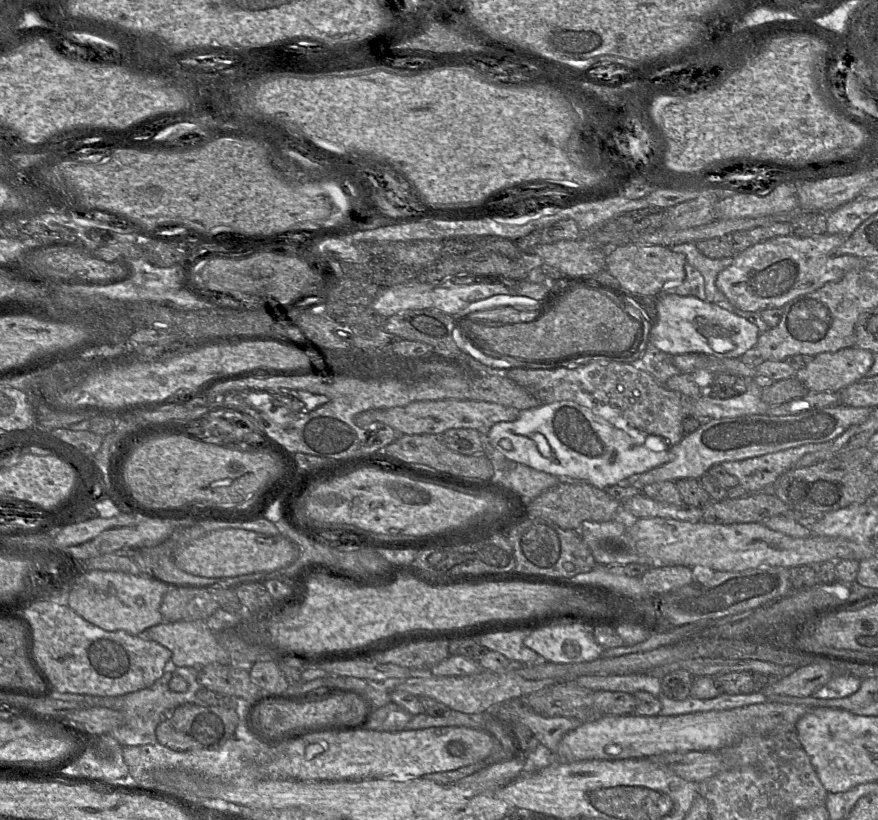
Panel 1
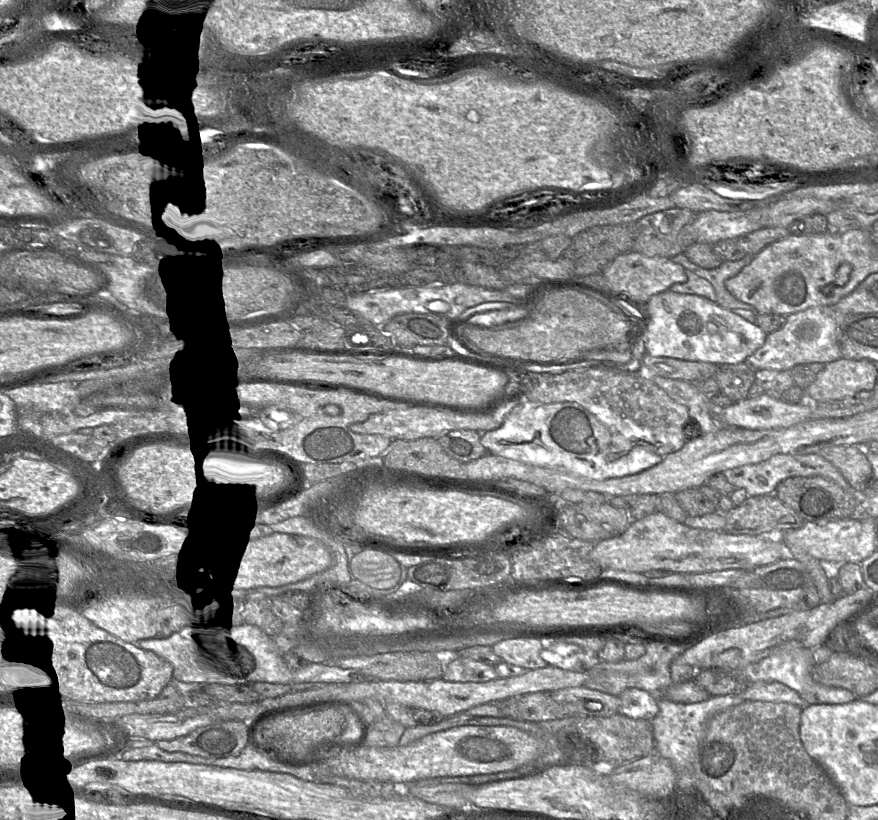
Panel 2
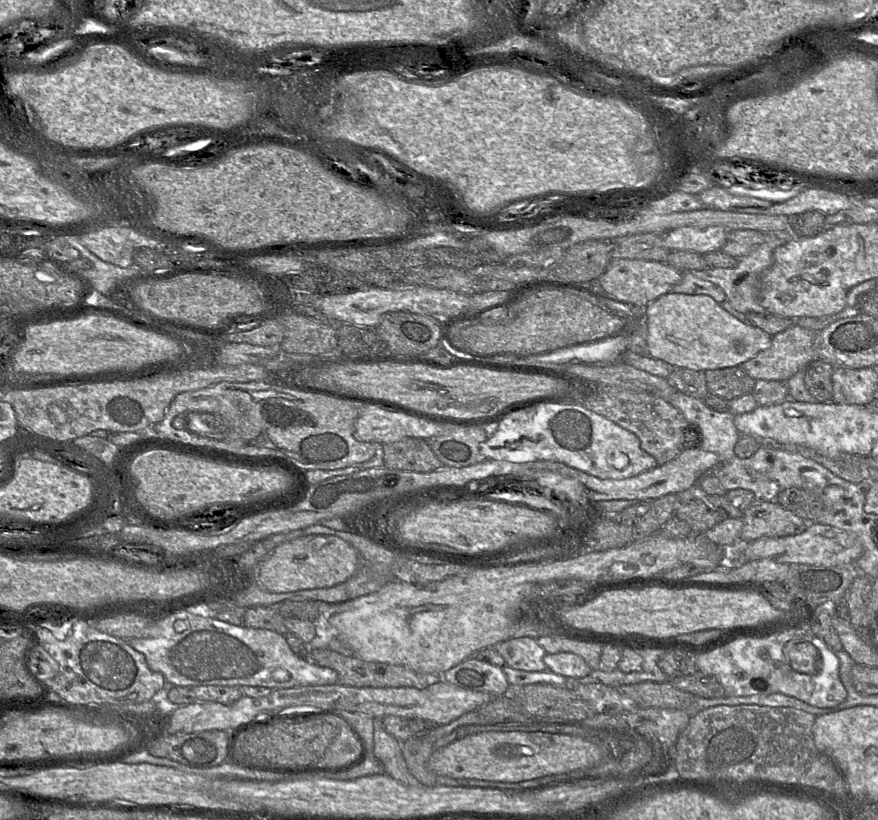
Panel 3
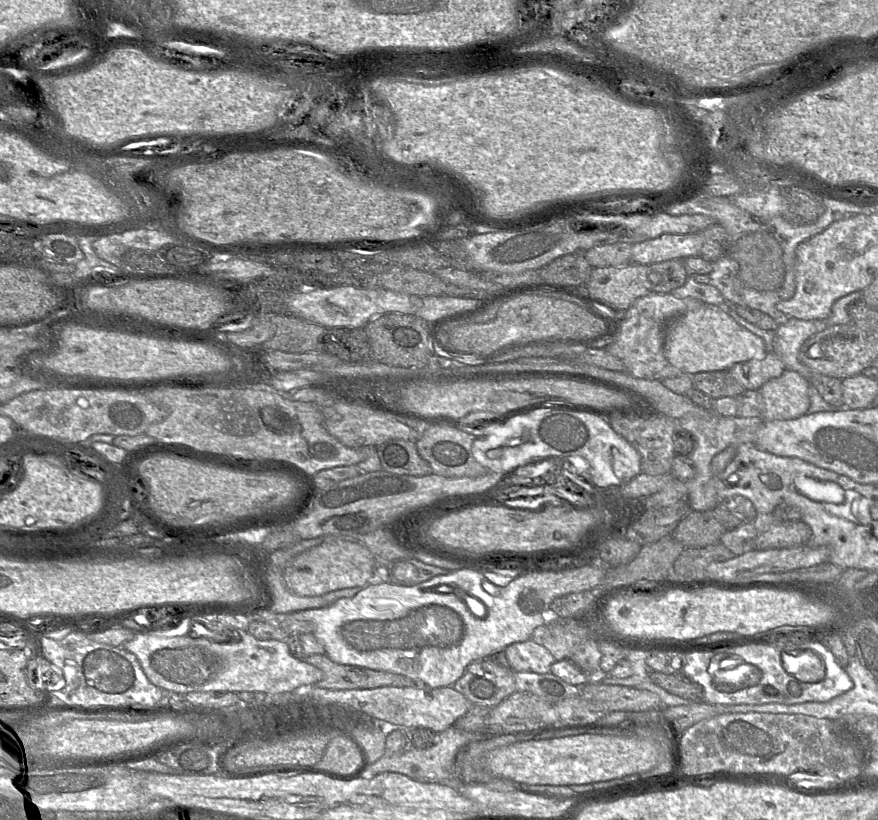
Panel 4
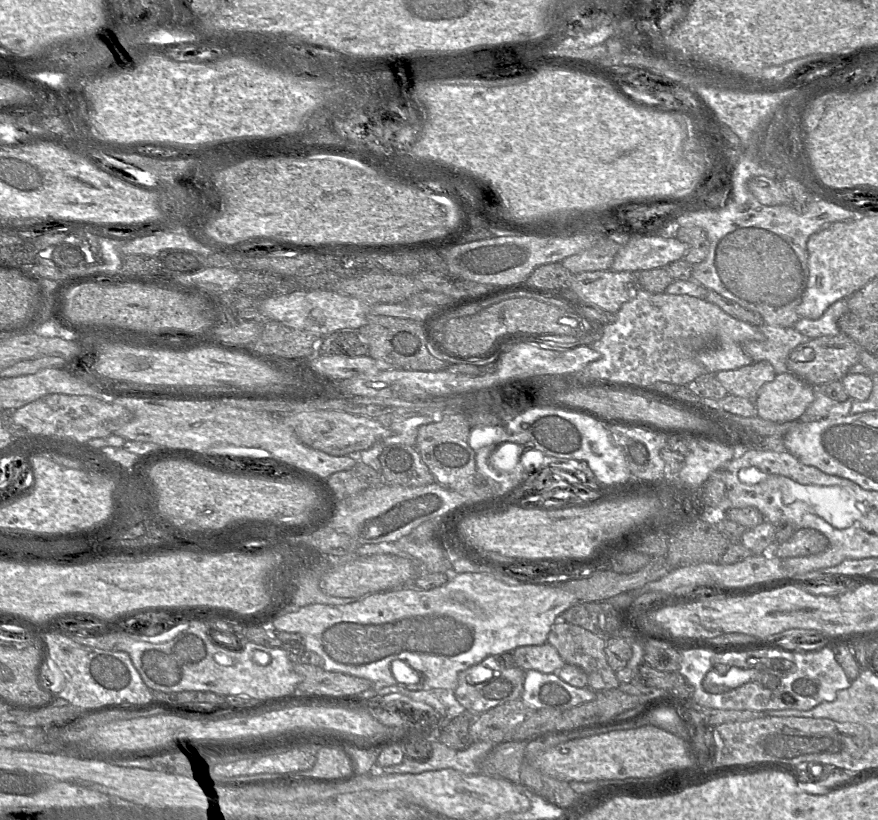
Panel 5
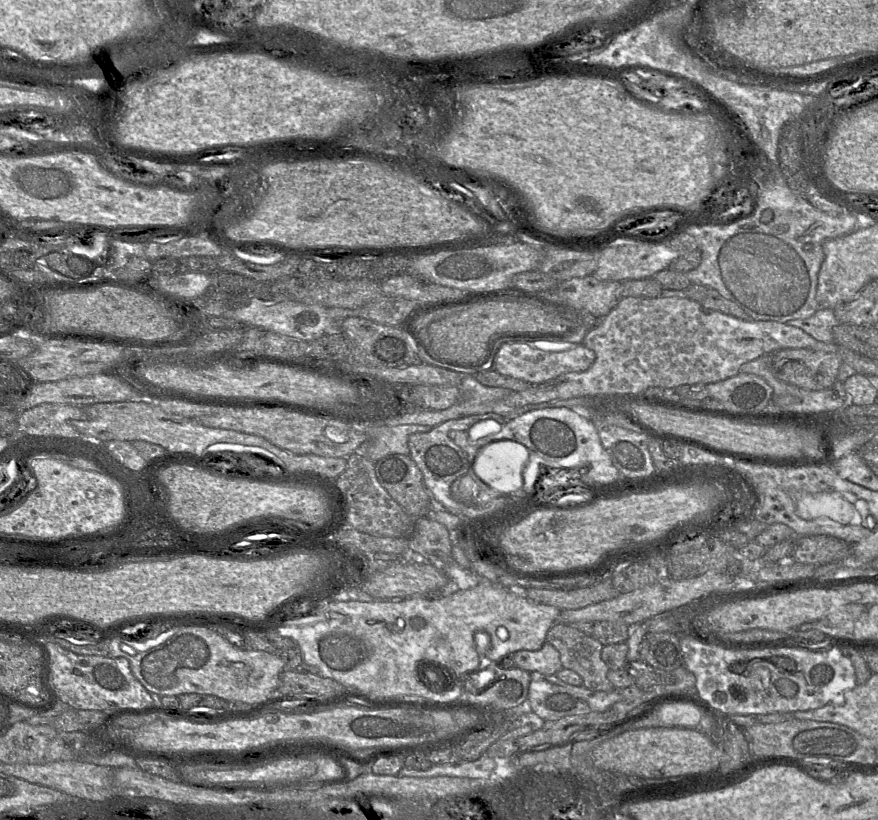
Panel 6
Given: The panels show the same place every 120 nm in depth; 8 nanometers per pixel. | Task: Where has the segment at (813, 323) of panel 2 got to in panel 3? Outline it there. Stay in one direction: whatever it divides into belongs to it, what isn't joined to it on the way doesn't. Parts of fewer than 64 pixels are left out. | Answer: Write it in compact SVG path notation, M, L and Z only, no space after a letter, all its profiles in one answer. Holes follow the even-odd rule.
M795 322L786 330L772 336L771 346L768 349L759 352L740 366L754 380L762 379L786 382L800 369L817 360L815 339L818 332L801 327Z

